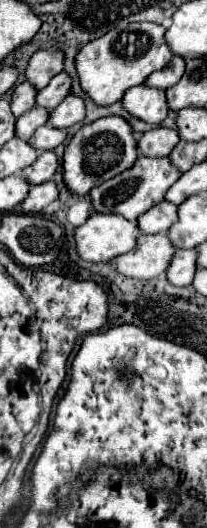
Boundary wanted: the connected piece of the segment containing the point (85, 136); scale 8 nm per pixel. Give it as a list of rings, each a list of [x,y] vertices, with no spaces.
[[[103,117],[89,125],[83,125],[63,155],[63,179],[71,193],[87,195],[93,187],[103,181],[113,179],[117,173],[129,169],[137,159],[137,141],[133,137],[133,127],[123,117]]]

